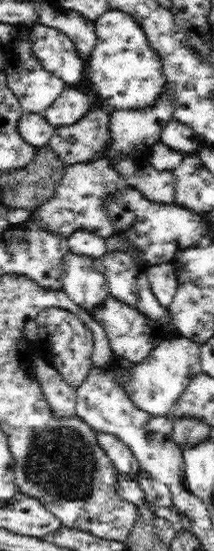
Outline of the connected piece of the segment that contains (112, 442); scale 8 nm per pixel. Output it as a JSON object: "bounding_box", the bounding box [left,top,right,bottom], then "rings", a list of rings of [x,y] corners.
{"bounding_box":[97,432,141,480],"rings":[[[104,432],[97,433],[97,441],[100,442],[102,450],[109,455],[119,474],[130,480],[138,480],[137,472],[141,469],[140,463],[130,448],[114,435]]]}

